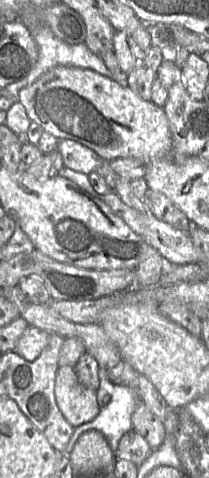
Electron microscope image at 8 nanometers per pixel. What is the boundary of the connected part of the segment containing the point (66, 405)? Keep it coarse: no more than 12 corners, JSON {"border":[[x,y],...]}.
{"border":[[59,367],[54,392],[73,427],[99,413],[97,391]]}

